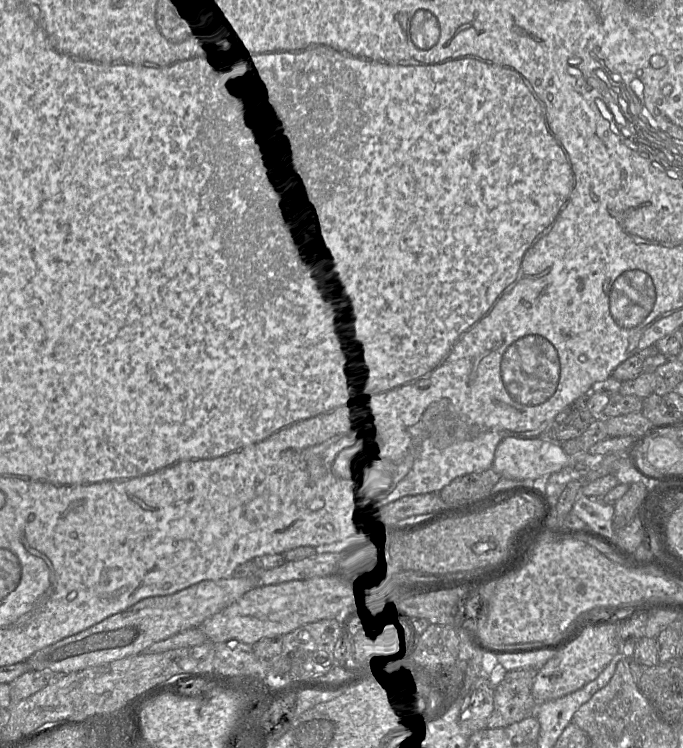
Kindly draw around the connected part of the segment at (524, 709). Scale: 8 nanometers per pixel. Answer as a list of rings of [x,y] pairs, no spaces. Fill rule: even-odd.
[[[518,669],[506,673],[495,687],[494,710],[487,728],[507,727],[535,714],[537,702],[532,688],[537,672],[534,669]]]

